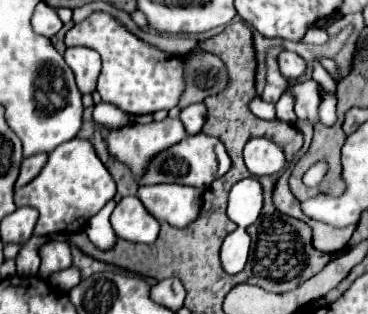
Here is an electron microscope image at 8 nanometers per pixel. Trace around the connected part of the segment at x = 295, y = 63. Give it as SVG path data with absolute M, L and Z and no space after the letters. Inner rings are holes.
M280 51L278 67L280 67L280 71L286 79L296 79L304 73L306 61L302 57L298 57L296 53L292 53L292 51Z

